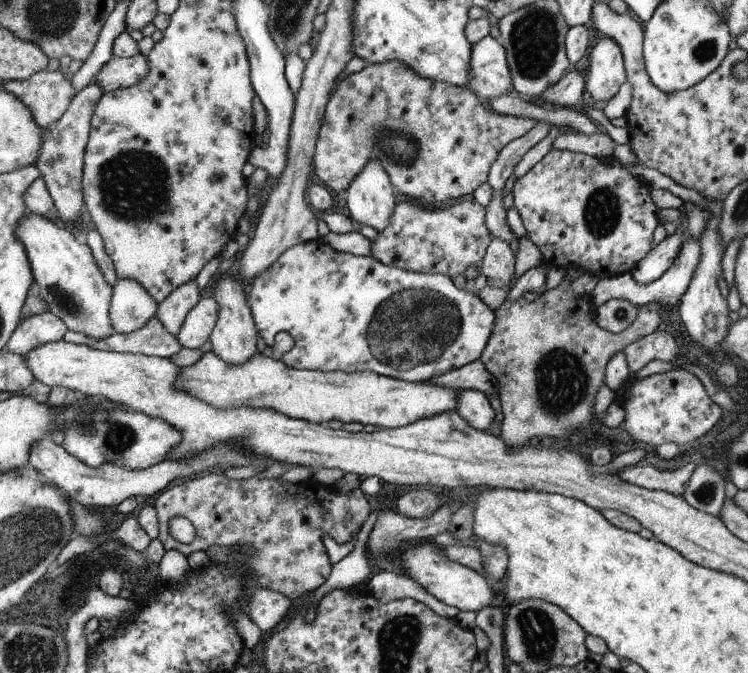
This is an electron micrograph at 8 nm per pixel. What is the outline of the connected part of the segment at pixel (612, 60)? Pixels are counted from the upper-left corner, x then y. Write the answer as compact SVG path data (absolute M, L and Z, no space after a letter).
M604 37L587 56L590 66L585 75L586 90L596 102L608 102L627 81L621 46Z

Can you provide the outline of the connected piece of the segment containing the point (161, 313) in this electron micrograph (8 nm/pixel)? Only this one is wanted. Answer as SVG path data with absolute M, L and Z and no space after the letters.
M196 277L189 283L181 284L176 291L168 295L158 304L156 316L161 320L163 327L176 338L186 315L201 299Z

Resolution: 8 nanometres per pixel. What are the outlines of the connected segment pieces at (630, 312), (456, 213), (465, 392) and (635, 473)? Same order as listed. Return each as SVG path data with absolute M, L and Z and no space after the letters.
M610 299L595 308L596 324L608 332L622 332L637 317L638 306L626 299Z
M471 197L460 198L443 207L423 207L406 198L399 198L395 204L390 222L385 229L378 231L377 238L371 242L371 256L385 265L394 265L407 271L417 273L432 273L449 276L462 274L470 266L481 266L487 248L491 241L491 234L486 226L487 208L474 201Z
M460 389L457 392L455 411L472 427L485 431L498 411L487 395L476 389Z
M628 462L624 470L622 472L617 471L615 475L640 488L666 491L681 496L684 492L684 485L695 468L694 463L688 463L686 466L674 471L668 469L660 471L652 465L638 466Z

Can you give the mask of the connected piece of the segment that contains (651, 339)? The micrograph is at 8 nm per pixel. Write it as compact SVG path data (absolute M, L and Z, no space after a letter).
M660 327L658 332L654 331L648 336L642 338L642 340L632 342L625 346L623 351L625 352L627 365L631 375L638 372L638 370L642 370L642 368L644 368L644 366L646 366L646 364L648 364L651 360L660 359L669 361L672 360L674 356L678 356L678 354L681 353L678 346L676 346L676 342L674 337L672 337L672 334L665 332L662 327Z

